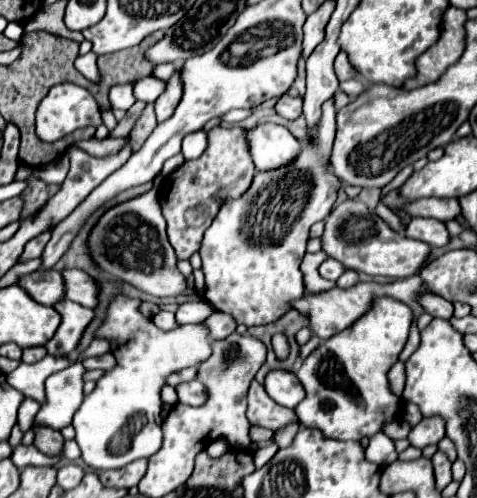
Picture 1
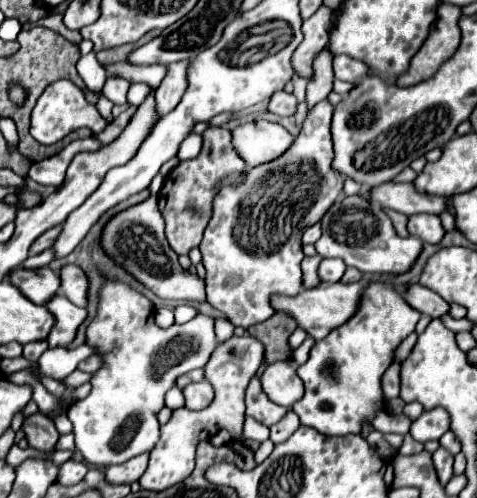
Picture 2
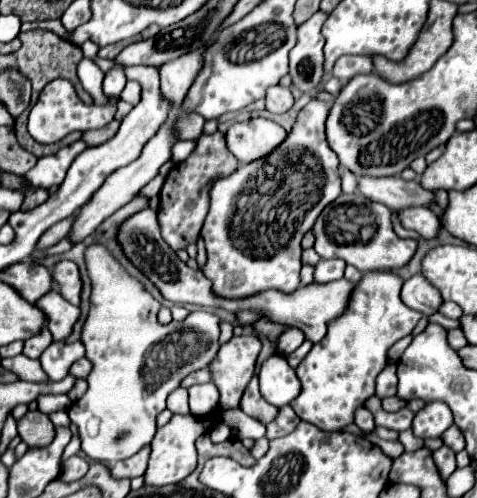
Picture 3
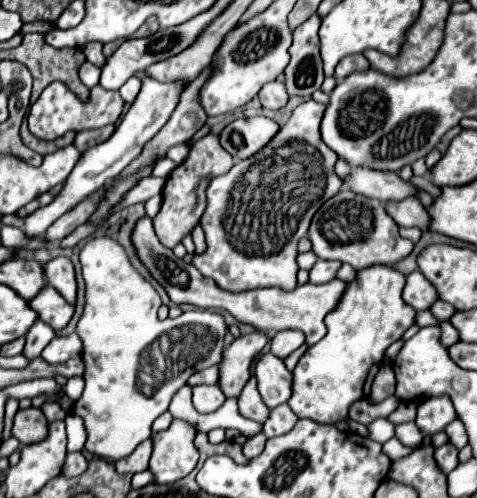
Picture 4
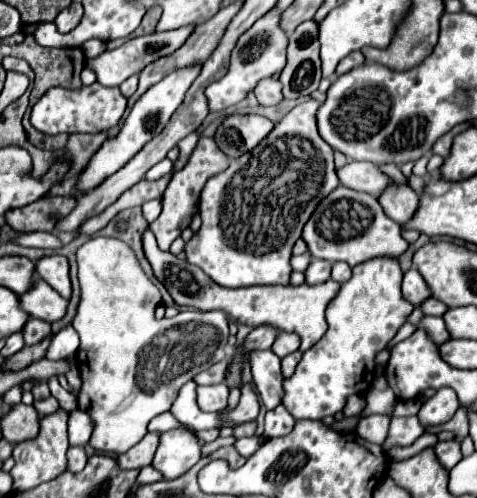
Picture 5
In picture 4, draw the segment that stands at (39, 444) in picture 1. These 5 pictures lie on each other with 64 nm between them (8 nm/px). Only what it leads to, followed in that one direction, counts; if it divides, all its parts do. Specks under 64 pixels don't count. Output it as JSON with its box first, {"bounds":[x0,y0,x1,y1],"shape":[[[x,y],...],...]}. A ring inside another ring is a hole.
{"bounds":[12,408,48,444],"shape":[[[26,408],[14,416],[12,434],[20,444],[36,444],[48,438],[48,420],[40,408]]]}

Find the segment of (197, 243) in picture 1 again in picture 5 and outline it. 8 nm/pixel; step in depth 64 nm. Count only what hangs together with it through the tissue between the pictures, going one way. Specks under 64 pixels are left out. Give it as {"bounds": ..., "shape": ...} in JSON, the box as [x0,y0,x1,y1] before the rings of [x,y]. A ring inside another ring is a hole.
{"bounds":[150,136,230,250],"shape":[[[202,136],[198,140],[192,156],[188,158],[186,166],[172,176],[172,180],[170,180],[166,192],[164,192],[162,214],[150,224],[150,230],[154,232],[154,236],[156,236],[156,240],[158,240],[158,244],[160,244],[162,250],[168,250],[170,244],[182,234],[184,228],[190,226],[192,218],[200,212],[200,192],[202,192],[206,180],[210,176],[216,176],[218,172],[224,172],[228,166],[230,166],[230,158],[216,146],[214,138]]]}

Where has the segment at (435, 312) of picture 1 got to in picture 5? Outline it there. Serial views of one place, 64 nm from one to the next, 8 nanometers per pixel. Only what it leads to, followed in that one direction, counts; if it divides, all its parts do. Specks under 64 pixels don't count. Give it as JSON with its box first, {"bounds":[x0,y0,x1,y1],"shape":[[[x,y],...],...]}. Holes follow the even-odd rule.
{"bounds":[402,268,432,308],"shape":[[[412,268],[412,270],[408,270],[408,272],[404,274],[402,294],[404,294],[404,298],[406,298],[414,308],[420,308],[420,304],[432,296],[428,284],[424,282],[424,278],[420,276],[420,272],[418,272],[416,268]]]}

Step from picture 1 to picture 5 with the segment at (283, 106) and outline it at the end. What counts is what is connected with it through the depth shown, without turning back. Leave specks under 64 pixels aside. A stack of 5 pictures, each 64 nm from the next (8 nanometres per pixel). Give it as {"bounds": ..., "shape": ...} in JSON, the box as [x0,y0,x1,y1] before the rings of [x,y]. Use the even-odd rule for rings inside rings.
{"bounds":[254,78,284,106],"shape":[[[268,78],[268,80],[262,80],[256,90],[254,90],[258,102],[262,106],[276,106],[284,100],[284,94],[282,94],[282,84],[280,80],[276,78]]]}

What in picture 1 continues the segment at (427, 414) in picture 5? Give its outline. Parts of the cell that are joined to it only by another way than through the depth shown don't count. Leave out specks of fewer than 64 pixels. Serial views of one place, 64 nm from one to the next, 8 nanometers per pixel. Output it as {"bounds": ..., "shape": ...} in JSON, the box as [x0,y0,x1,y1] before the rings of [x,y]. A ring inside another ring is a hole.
{"bounds":[408,416,444,450],"shape":[[[438,416],[422,418],[422,422],[414,426],[408,436],[410,444],[420,450],[424,450],[430,444],[438,444],[442,438],[444,438],[444,420],[440,420]]]}

